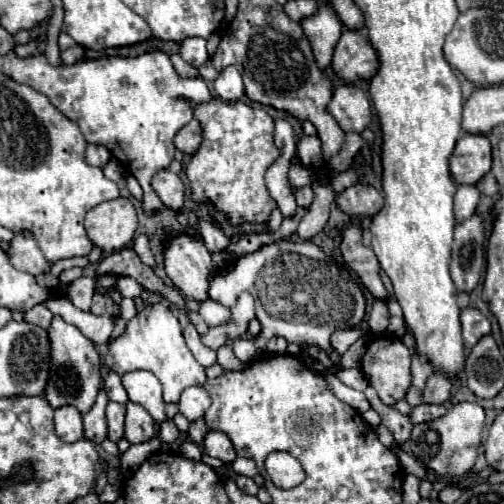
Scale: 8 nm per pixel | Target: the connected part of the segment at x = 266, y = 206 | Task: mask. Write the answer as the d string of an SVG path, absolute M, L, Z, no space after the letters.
M213 98L211 102L195 104L193 116L199 120L203 128L203 142L197 152L191 156L189 164L185 166L185 176L189 180L191 198L197 204L211 202L219 212L223 212L233 226L239 224L265 224L275 210L275 200L271 198L265 186L265 172L267 168L281 156L277 146L273 144L273 118L263 110L255 108L247 102L225 102L221 98Z

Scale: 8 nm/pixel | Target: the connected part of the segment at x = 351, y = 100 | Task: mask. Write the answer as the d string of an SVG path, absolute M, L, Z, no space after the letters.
M343 84L335 88L335 94L327 106L331 116L339 122L343 130L361 132L371 122L371 106L361 88Z

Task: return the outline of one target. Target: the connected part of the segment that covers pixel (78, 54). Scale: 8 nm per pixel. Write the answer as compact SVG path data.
M81 46L67 48L67 50L61 52L61 60L63 60L63 64L75 64L75 62L79 62L79 60L85 56L83 52L85 52L85 50L83 50Z

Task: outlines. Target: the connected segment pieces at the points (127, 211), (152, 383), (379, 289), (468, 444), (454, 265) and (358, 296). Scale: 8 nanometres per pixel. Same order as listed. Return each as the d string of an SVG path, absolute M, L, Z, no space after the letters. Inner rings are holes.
M115 198L91 208L85 216L89 240L105 254L125 248L135 234L137 214L127 198Z
M145 370L127 372L123 374L123 386L131 402L143 406L155 420L155 424L163 424L165 416L165 402L161 398L161 384L159 380Z
M357 222L349 224L343 230L343 242L341 242L341 254L347 262L349 268L353 268L357 272L357 276L361 278L361 282L365 284L365 288L375 296L385 300L387 298L387 290L379 278L379 262L377 256L373 254L373 250L365 248L361 244L361 226Z
M457 402L453 406L447 408L447 414L427 422L427 424L419 424L415 426L409 444L413 450L413 456L429 470L437 472L439 476L451 480L451 478L459 478L465 472L469 472L477 460L477 448L481 444L481 436L483 436L483 426L485 426L485 410L475 404L475 402ZM427 430L435 430L439 434L439 442L437 444L429 444L425 438Z
M477 214L455 226L455 242L451 250L451 278L459 292L471 292L481 276L485 260L485 230Z
M291 240L263 246L261 250L239 258L229 274L213 278L209 296L211 300L231 308L241 292L251 292L255 298L257 320L263 326L261 334L255 338L255 346L261 350L265 350L269 338L281 336L297 346L315 344L331 354L331 334L335 330L351 330L353 326L359 326L365 316L365 296L349 270L325 256L321 248L299 246Z

